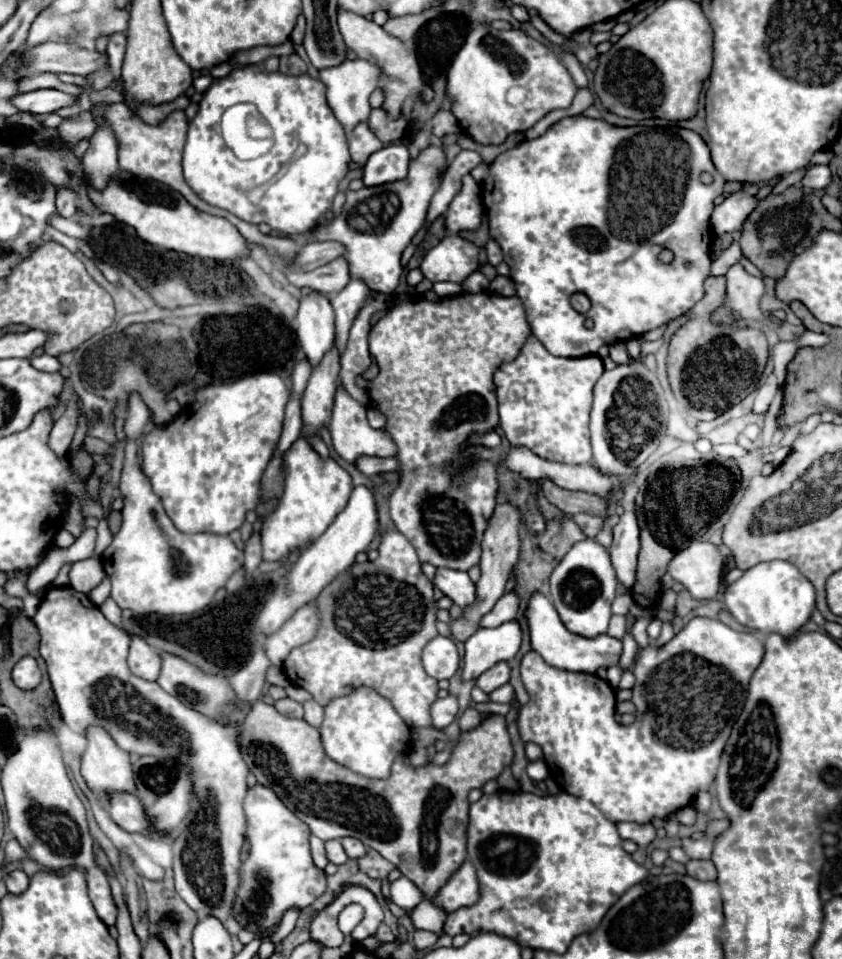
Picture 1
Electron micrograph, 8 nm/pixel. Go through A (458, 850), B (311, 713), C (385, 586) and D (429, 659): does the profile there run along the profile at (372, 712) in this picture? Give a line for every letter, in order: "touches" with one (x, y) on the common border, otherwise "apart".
A: touches (352, 769)
B: touches (323, 718)
C: touches (382, 697)
D: apart

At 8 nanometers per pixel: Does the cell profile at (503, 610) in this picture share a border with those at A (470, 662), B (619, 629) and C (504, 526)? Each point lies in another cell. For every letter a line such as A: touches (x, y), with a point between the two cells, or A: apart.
A: touches (497, 626)
B: apart
C: touches (490, 610)

